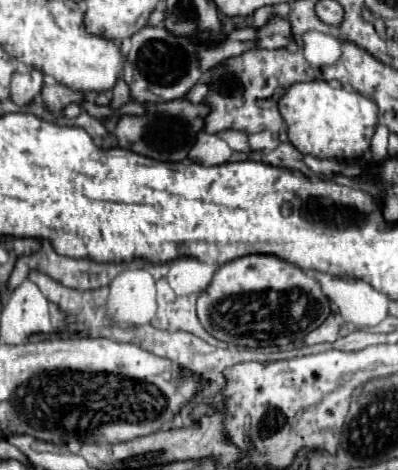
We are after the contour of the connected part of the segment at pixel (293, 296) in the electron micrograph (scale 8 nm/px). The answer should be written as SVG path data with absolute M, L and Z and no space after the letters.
M247 254L245 258L235 258L233 262L219 266L211 278L211 284L197 298L197 318L201 326L217 340L239 344L241 348L287 346L289 342L301 340L305 334L321 326L329 314L329 300L319 290L319 282L299 266L273 254Z

